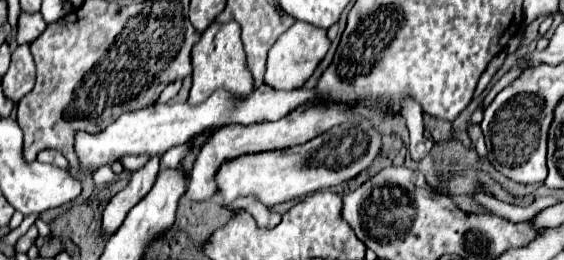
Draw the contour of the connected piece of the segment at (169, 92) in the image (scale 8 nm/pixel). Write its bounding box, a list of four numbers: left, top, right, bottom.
[157,80,182,103]

